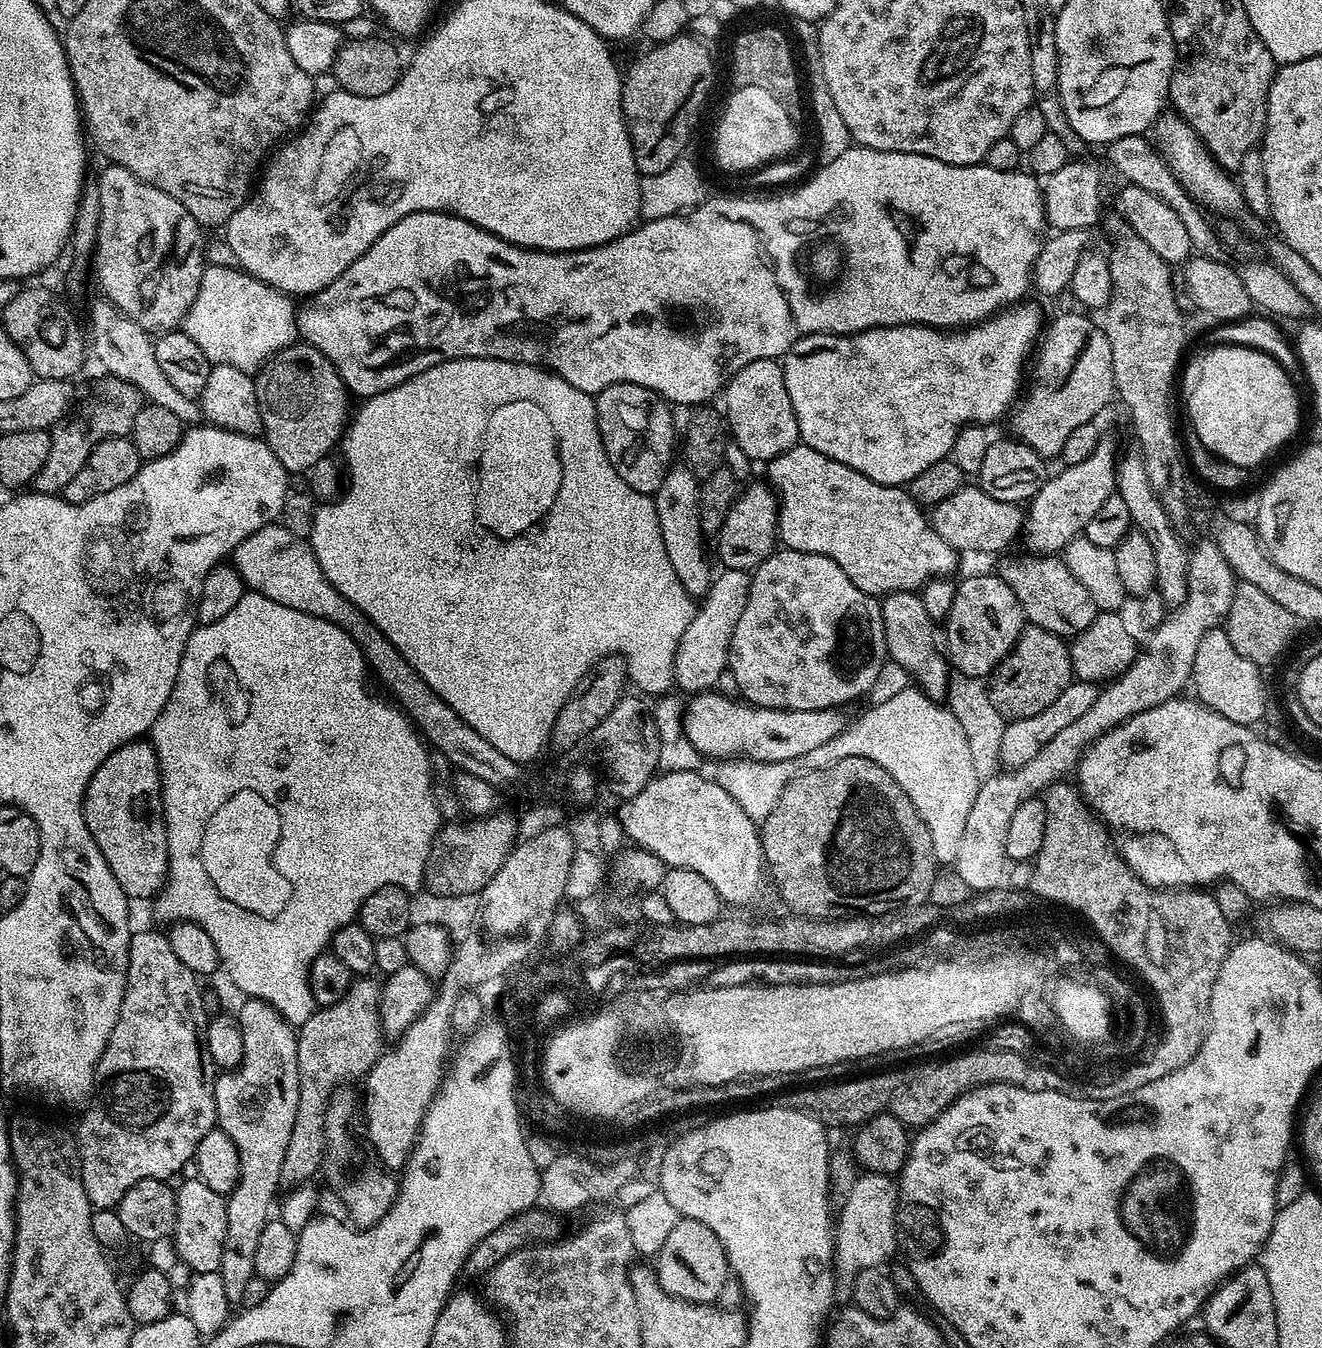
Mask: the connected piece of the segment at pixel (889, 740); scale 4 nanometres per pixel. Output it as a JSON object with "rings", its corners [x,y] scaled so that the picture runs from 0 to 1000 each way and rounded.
{"rings":[[[688,509],[680,513],[676,518],[671,519],[667,523],[660,522],[655,524],[654,529],[651,530],[648,534],[642,533],[639,536],[637,545],[634,545],[631,547],[628,547],[628,550],[625,550],[623,553],[618,553],[616,556],[613,556],[613,559],[607,559],[607,562],[603,564],[595,564],[595,565],[573,565],[573,564],[564,564],[562,562],[554,562],[542,566],[542,573],[540,578],[543,583],[546,583],[546,586],[549,586],[549,589],[552,589],[552,592],[555,592],[555,595],[558,595],[558,598],[564,602],[564,607],[567,607],[573,613],[578,611],[579,607],[582,607],[582,601],[585,601],[585,598],[589,598],[589,592],[592,589],[592,586],[601,576],[606,576],[607,573],[613,571],[622,571],[622,568],[628,568],[631,565],[634,565],[637,562],[658,562],[658,565],[664,565],[664,568],[667,568],[667,571],[670,571],[670,574],[673,574],[673,577],[676,577],[676,580],[679,580],[679,583],[682,583],[684,588],[688,592],[688,595],[691,595],[691,598],[694,601],[694,604],[697,607],[697,610],[700,610],[700,613],[703,616],[703,622],[705,622],[705,628],[707,633],[714,638],[719,638],[725,636],[725,628],[728,625],[728,618],[731,613],[731,607],[734,605],[734,598],[737,598],[737,592],[741,585],[741,576],[738,573],[736,563],[734,562],[733,551],[731,550],[730,542],[728,542],[727,536],[725,536],[719,525],[713,522],[704,519],[700,514],[697,513],[695,510]]]}

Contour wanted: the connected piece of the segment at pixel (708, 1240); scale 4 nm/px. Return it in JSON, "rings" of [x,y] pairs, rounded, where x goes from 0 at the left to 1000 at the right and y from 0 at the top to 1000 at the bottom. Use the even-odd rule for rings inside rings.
{"rings":[[[517,904],[512,904],[509,908],[501,927],[495,932],[495,943],[504,960],[523,967],[542,966],[548,952],[552,950],[549,927],[543,915],[540,915],[537,909],[531,909],[531,907]]]}

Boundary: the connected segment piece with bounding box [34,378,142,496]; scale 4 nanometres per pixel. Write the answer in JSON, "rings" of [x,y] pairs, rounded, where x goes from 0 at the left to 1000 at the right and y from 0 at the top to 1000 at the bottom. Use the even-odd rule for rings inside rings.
{"rings":[[[79,280],[76,285],[76,292],[67,298],[61,307],[61,312],[49,310],[39,318],[38,337],[35,339],[35,346],[27,352],[26,357],[26,364],[42,368],[48,366],[50,358],[62,349],[65,340],[77,328],[84,323],[97,323],[100,320],[100,314],[107,302],[107,295],[101,286],[87,280]]]}

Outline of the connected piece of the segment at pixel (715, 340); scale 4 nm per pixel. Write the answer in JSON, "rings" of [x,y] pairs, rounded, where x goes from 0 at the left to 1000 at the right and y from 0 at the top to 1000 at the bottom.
{"rings":[[[645,108],[640,111],[640,114],[631,117],[631,120],[618,124],[610,131],[610,135],[599,140],[601,140],[600,142],[596,142],[594,145],[584,145],[582,148],[565,148],[563,145],[545,145],[542,148],[536,147],[533,148],[533,151],[529,151],[527,154],[523,155],[520,159],[505,160],[504,162],[498,162],[497,163],[485,165],[483,168],[473,172],[467,178],[461,178],[459,181],[456,181],[452,184],[436,184],[434,187],[413,187],[405,184],[393,184],[391,181],[383,180],[380,177],[377,177],[374,174],[371,174],[368,171],[365,171],[362,168],[352,165],[349,162],[340,159],[339,157],[312,157],[307,162],[304,162],[300,166],[297,166],[295,171],[292,171],[289,174],[289,177],[286,177],[283,180],[283,182],[280,182],[277,185],[277,188],[274,188],[271,191],[271,194],[268,194],[258,205],[253,206],[253,209],[250,209],[250,212],[243,214],[238,220],[235,220],[234,224],[228,225],[230,226],[226,226],[224,233],[224,242],[229,254],[238,256],[251,269],[253,274],[256,274],[260,287],[263,289],[267,295],[272,294],[272,295],[278,295],[287,291],[291,291],[304,283],[307,283],[312,279],[319,277],[319,274],[325,274],[325,272],[331,272],[334,269],[349,267],[349,266],[371,266],[371,267],[382,267],[383,269],[392,269],[393,270],[405,270],[413,273],[415,276],[421,277],[421,278],[428,283],[431,283],[431,286],[437,286],[437,289],[440,289],[441,291],[450,292],[458,289],[458,286],[482,285],[483,286],[489,286],[492,289],[495,289],[499,294],[502,294],[506,300],[508,301],[512,301],[511,300],[533,301],[536,298],[541,297],[539,296],[541,294],[542,296],[547,292],[548,286],[551,284],[554,278],[558,274],[561,274],[561,272],[564,272],[567,269],[573,269],[574,267],[590,267],[601,257],[601,254],[604,254],[607,249],[622,248],[623,246],[625,248],[634,248],[635,249],[644,249],[647,246],[654,246],[659,243],[672,243],[673,242],[679,242],[680,240],[700,240],[703,243],[725,245],[744,240],[748,234],[753,234],[754,231],[764,228],[766,226],[772,225],[777,220],[775,219],[777,218],[778,214],[779,217],[779,214],[781,213],[781,198],[785,191],[787,183],[791,179],[791,171],[790,172],[790,169],[791,170],[791,158],[790,157],[790,144],[787,134],[777,127],[759,128],[758,126],[748,125],[744,120],[741,122],[731,122],[731,123],[722,123],[716,120],[710,120],[710,117],[700,117],[697,114],[668,113],[667,111],[661,111],[660,110]]]}

